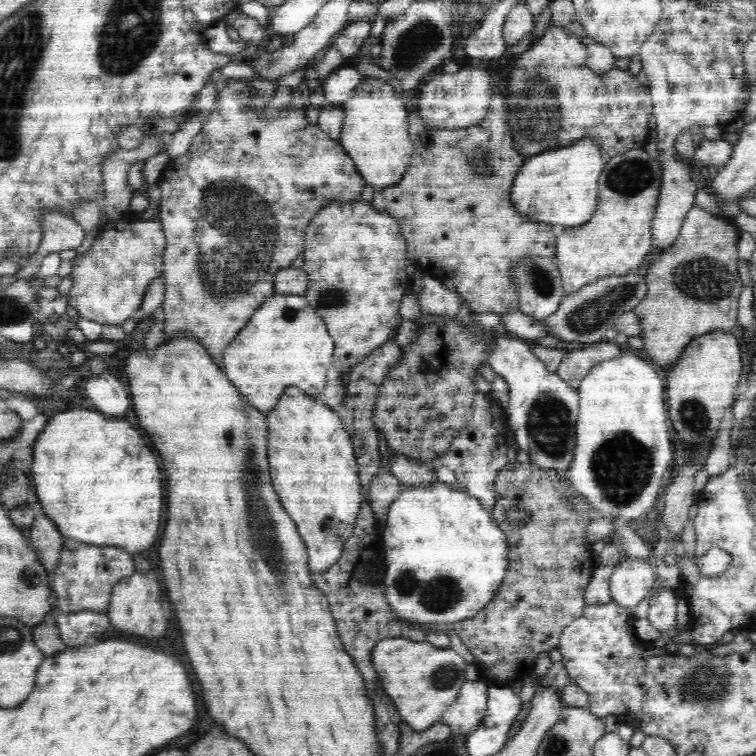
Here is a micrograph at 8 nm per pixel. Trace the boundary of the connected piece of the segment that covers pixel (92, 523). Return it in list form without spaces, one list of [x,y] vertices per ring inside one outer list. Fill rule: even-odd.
[[[74,408],[68,412],[59,412],[55,414],[46,424],[44,430],[40,432],[32,446],[32,468],[28,468],[30,479],[34,482],[34,488],[39,500],[39,506],[42,508],[44,515],[48,515],[56,527],[65,538],[76,538],[80,542],[88,542],[96,546],[120,546],[128,552],[136,552],[140,548],[148,548],[156,538],[158,538],[158,528],[162,522],[162,508],[164,508],[164,482],[162,482],[162,470],[158,464],[156,454],[146,446],[144,436],[124,418],[116,416],[106,416],[98,410],[89,410],[88,408]]]

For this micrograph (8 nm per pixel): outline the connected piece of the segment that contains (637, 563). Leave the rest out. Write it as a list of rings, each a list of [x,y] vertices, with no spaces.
[[[623,558],[610,576],[609,593],[612,595],[612,602],[630,610],[642,600],[650,598],[656,579],[653,561]]]

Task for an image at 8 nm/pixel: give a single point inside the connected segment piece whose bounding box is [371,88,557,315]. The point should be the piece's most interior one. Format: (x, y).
(452, 206)

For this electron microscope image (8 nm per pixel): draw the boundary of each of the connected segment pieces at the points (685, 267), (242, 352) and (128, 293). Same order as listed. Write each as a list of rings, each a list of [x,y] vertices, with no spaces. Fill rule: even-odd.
[[[692,206],[680,228],[680,234],[671,248],[656,258],[646,276],[648,292],[633,308],[640,319],[643,348],[651,362],[666,366],[677,361],[684,349],[698,336],[710,332],[728,332],[736,326],[738,297],[742,292],[740,274],[737,267],[737,246],[740,229],[733,218],[712,215],[700,207]]]
[[[275,293],[261,306],[254,312],[250,326],[246,326],[223,351],[226,378],[248,404],[266,414],[274,410],[288,387],[298,386],[306,395],[317,398],[328,382],[335,346],[324,319],[306,302],[305,296]],[[288,312],[296,312],[296,316],[290,318],[292,326],[286,326]]]
[[[159,219],[134,221],[128,223],[124,230],[108,229],[104,231],[91,242],[89,250],[84,254],[77,254],[72,260],[72,271],[70,276],[73,284],[67,294],[69,305],[74,306],[79,312],[80,317],[88,318],[103,324],[119,324],[122,325],[128,318],[136,317],[145,290],[148,290],[148,285],[156,277],[163,274],[164,268],[164,248],[166,248],[166,235],[162,228],[162,223]]]

